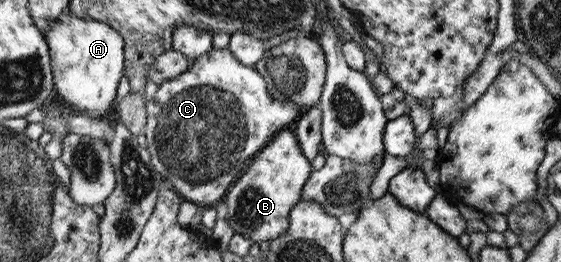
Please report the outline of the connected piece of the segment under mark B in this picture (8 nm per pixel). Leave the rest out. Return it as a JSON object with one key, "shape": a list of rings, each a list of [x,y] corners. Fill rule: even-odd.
{"shape":[[[289,127],[279,131],[273,140],[267,143],[258,158],[247,169],[247,174],[240,176],[238,183],[227,192],[226,200],[229,222],[234,234],[241,234],[252,242],[277,239],[290,228],[290,212],[301,200],[301,188],[306,187],[311,172],[309,158],[303,156],[300,142]]]}

